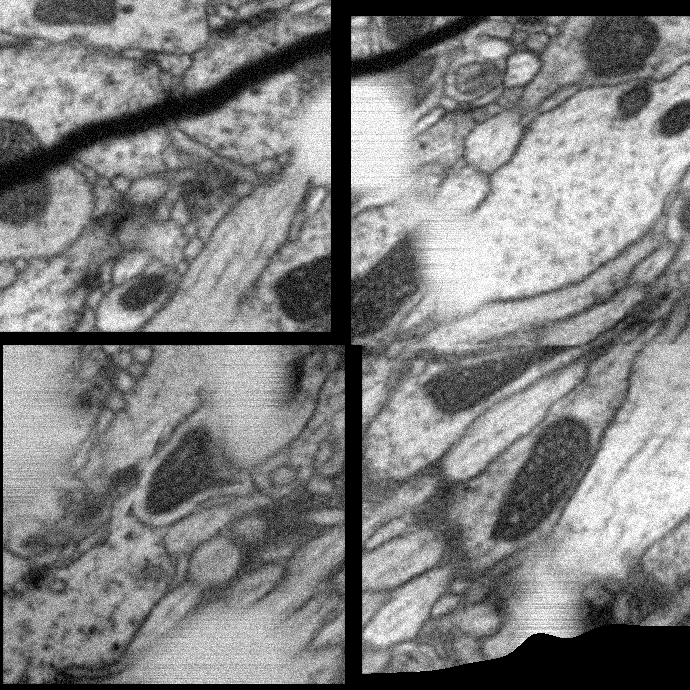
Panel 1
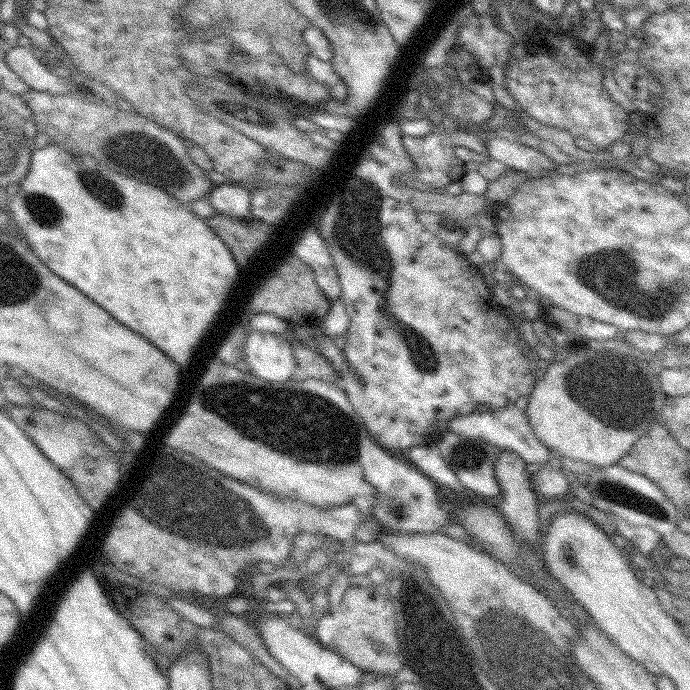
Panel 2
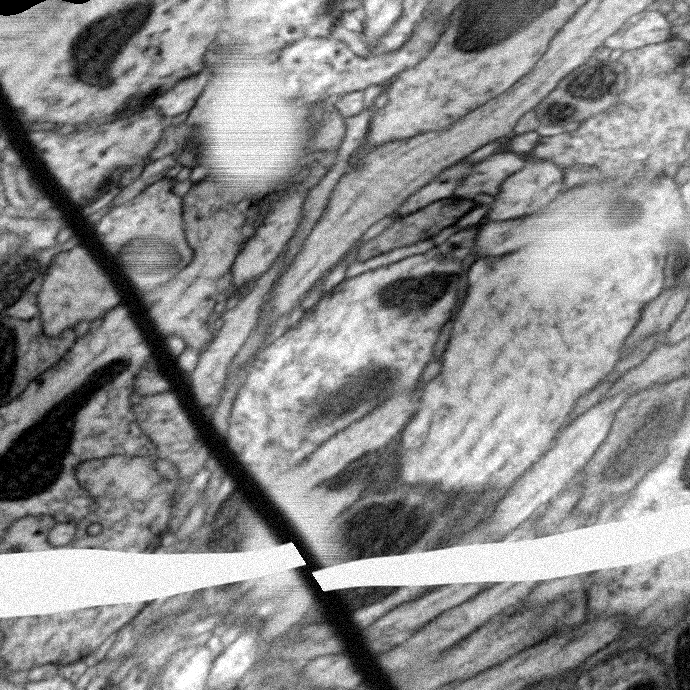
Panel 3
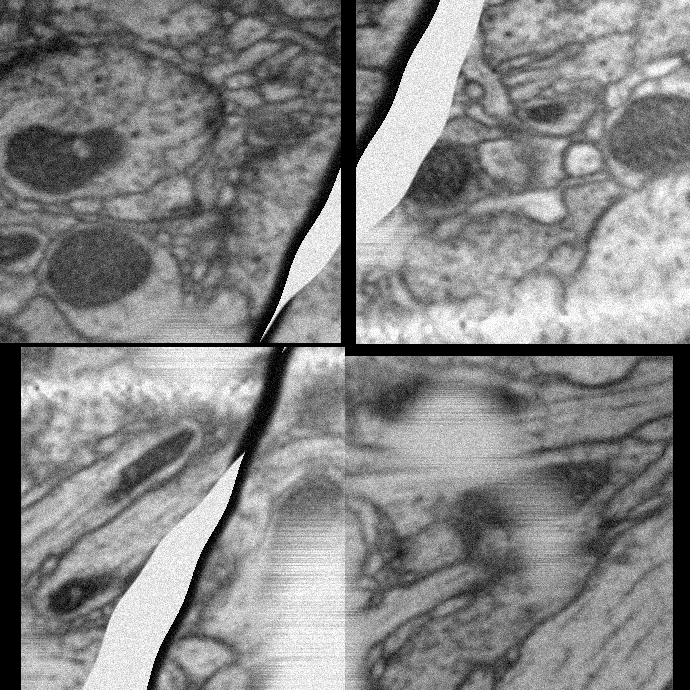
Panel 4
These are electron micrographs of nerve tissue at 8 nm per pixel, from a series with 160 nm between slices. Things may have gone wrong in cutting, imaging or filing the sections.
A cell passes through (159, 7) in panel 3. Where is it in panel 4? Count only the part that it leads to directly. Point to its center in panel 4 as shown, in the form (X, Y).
(155, 14)

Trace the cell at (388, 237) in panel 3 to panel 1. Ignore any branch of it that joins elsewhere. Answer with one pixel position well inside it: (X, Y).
(444, 144)

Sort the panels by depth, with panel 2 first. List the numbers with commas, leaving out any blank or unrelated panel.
2, 4, 1, 3

